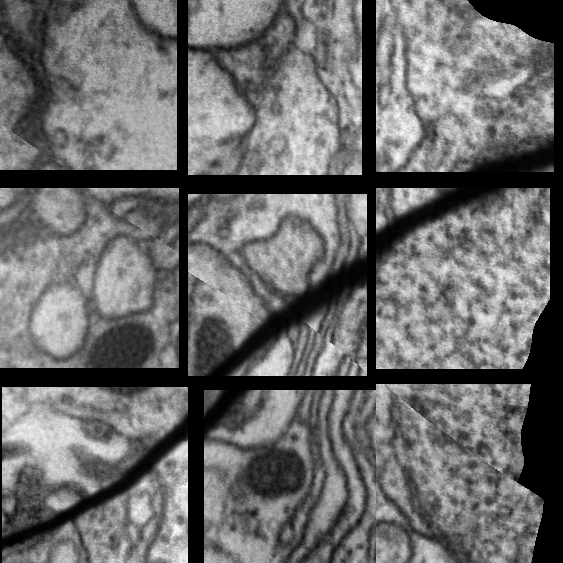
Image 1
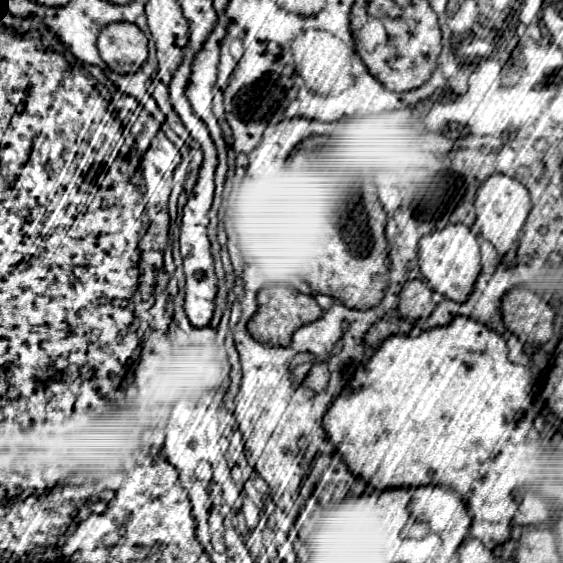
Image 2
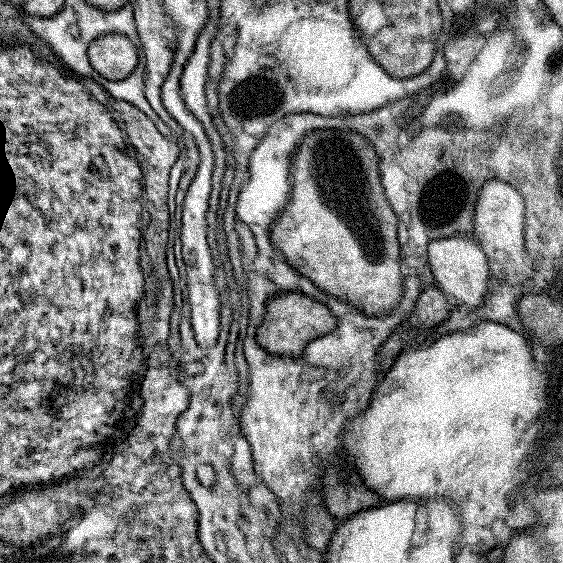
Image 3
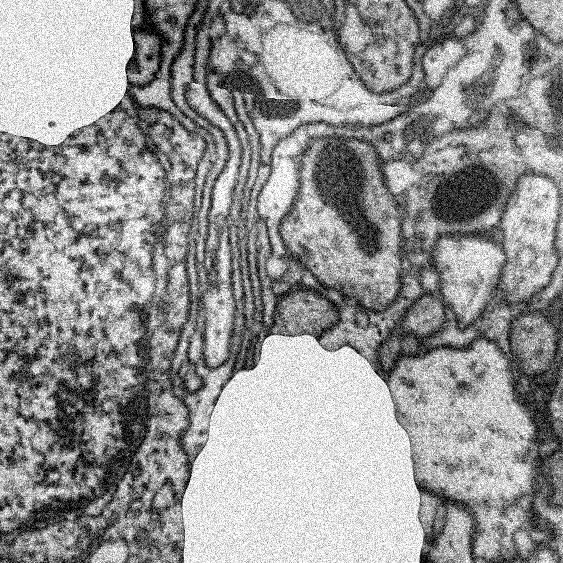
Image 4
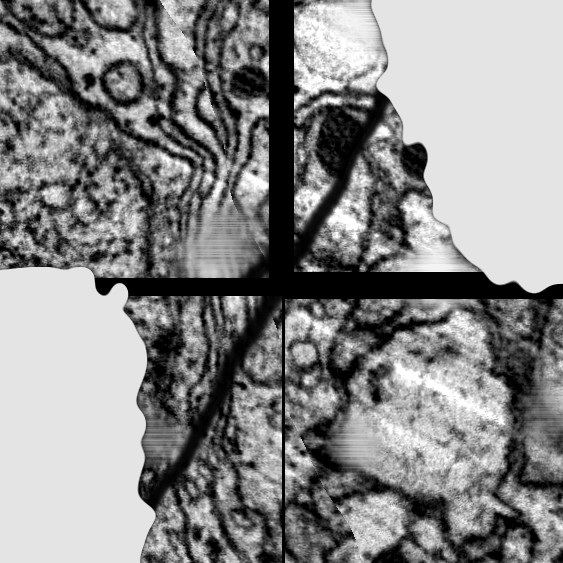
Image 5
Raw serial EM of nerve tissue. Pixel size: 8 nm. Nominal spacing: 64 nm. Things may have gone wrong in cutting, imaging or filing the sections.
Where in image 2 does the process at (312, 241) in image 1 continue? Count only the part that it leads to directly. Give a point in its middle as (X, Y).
(284, 307)

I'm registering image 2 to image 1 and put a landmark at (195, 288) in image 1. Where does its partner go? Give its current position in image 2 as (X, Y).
(388, 280)

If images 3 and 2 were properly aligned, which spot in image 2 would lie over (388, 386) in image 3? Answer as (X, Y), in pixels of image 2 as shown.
(369, 376)

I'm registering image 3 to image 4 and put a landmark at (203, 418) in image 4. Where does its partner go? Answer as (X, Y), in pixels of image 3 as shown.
(200, 403)

